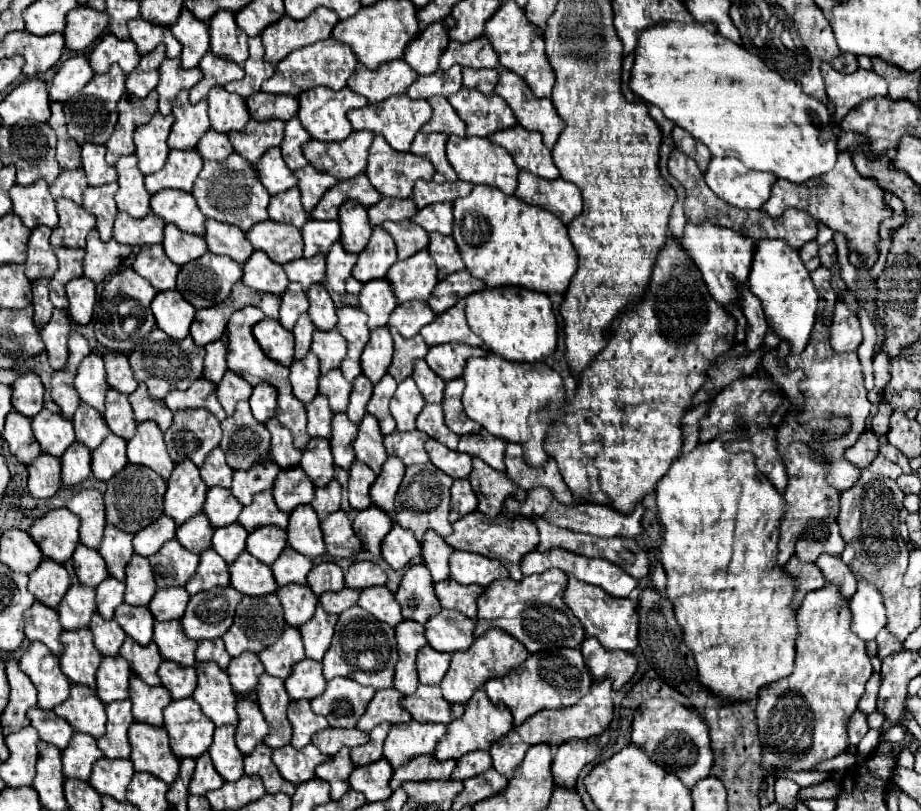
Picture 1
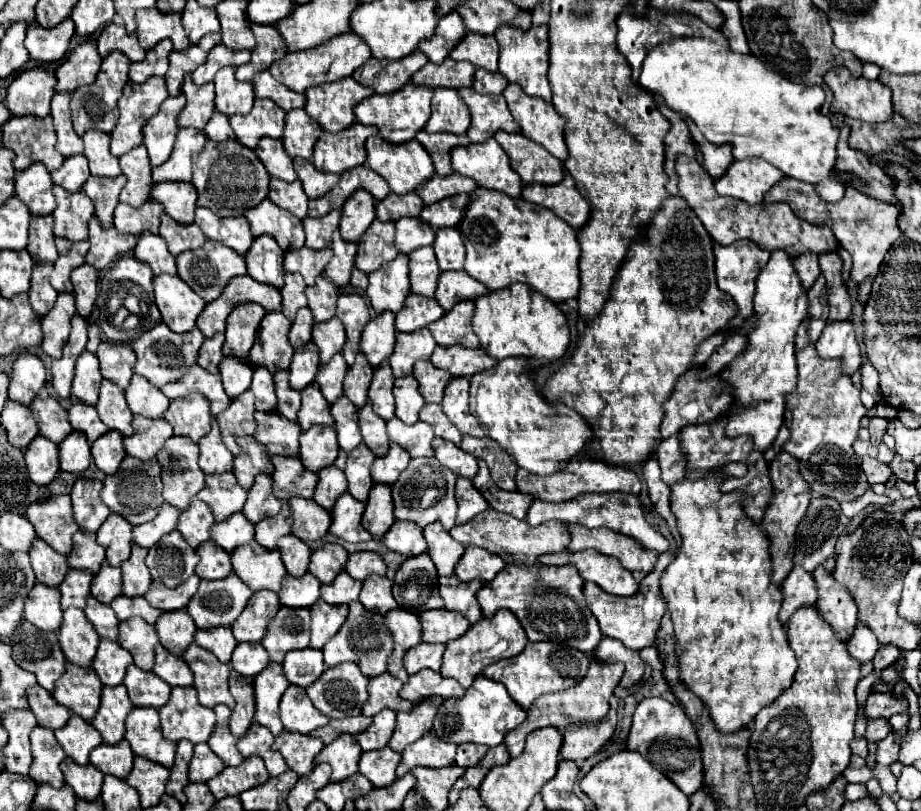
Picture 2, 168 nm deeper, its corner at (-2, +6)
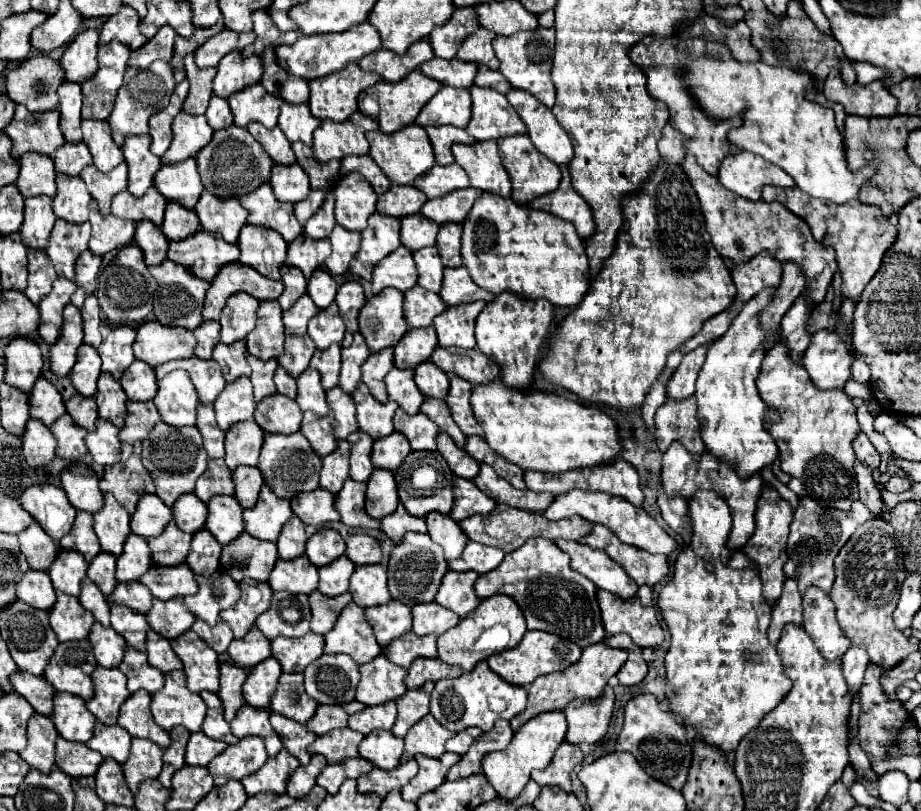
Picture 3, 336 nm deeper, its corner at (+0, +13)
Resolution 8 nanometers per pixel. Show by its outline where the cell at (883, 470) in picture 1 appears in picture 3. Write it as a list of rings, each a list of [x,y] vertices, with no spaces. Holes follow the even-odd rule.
[[[859,461],[855,463],[855,477],[857,477],[857,485],[859,485],[859,499],[873,511],[881,517],[881,511],[883,511],[883,503],[881,503],[881,495],[879,495],[879,489],[873,481],[873,475],[869,473],[869,469],[865,469],[865,465],[861,465]]]

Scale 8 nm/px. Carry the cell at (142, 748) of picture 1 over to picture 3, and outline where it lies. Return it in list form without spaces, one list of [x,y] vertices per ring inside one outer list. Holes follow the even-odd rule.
[[[143,689],[133,693],[123,705],[121,705],[121,713],[119,713],[119,725],[131,735],[131,737],[139,737],[139,739],[149,739],[153,743],[157,743],[161,749],[169,747],[169,733],[165,729],[161,729],[159,725],[155,725],[153,715],[149,713],[149,705],[151,705],[151,695],[145,693]]]

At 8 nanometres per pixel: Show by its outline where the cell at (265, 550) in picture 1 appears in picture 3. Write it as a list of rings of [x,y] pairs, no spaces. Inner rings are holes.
[[[263,485],[257,505],[243,513],[245,531],[263,541],[277,541],[281,527],[291,515],[293,511],[289,507],[289,499],[277,497],[267,485]]]

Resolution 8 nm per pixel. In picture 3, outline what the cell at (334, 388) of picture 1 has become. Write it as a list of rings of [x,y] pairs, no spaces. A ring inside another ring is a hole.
[[[331,345],[325,351],[317,349],[313,353],[311,367],[321,373],[321,385],[323,385],[325,391],[335,387],[337,385],[337,377],[339,377],[339,367],[341,367],[341,347],[339,345]]]

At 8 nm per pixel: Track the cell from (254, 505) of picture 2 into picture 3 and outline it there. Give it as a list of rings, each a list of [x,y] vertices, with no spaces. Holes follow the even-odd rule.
[[[241,467],[233,473],[235,497],[243,509],[253,509],[259,499],[259,489],[263,485],[263,475],[257,467]]]

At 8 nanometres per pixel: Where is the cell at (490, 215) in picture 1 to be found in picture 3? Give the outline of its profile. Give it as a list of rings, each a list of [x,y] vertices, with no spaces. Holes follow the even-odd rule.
[[[481,193],[481,199],[477,199],[477,205],[473,205],[469,217],[463,221],[461,255],[463,265],[467,267],[473,281],[495,295],[513,291],[529,299],[547,299],[555,307],[575,307],[589,291],[589,261],[583,239],[573,229],[573,225],[555,217],[553,213],[533,209],[513,199],[497,197],[495,193]]]

